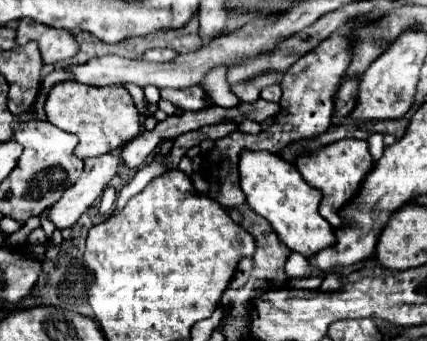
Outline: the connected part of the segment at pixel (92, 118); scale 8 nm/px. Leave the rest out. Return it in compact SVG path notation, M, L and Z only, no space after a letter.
M76 81L56 83L46 97L46 115L52 125L78 135L80 141L74 155L80 159L116 151L142 133L142 115L136 109L130 93L118 85L90 87Z

